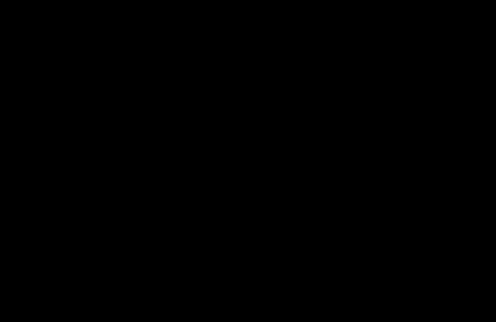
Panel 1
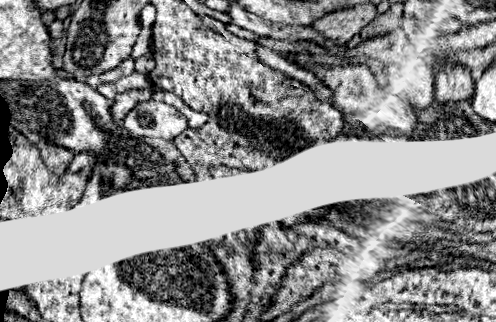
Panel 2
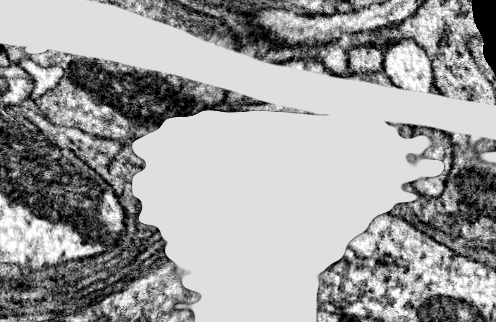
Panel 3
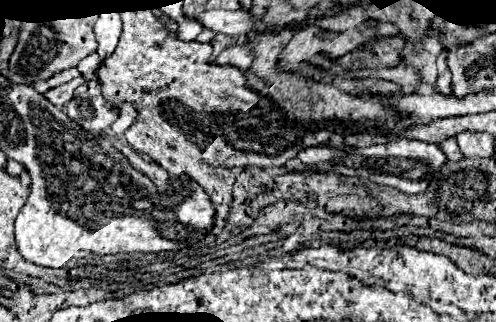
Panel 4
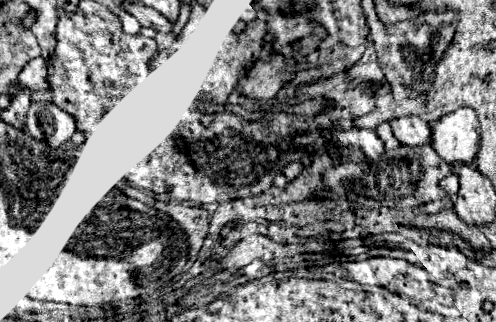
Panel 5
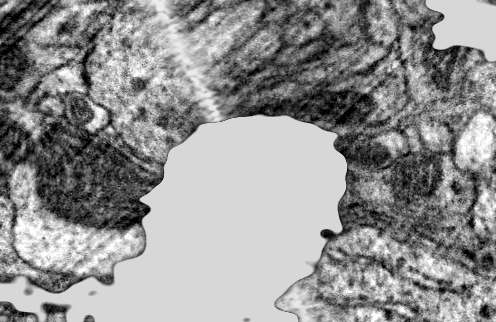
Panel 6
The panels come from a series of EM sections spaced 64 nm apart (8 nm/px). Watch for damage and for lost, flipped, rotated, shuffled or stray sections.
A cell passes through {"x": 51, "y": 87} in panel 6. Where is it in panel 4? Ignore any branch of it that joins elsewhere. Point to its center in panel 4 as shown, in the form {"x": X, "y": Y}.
{"x": 88, "y": 67}

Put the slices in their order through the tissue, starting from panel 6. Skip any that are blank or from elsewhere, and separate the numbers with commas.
6, 5, 4, 3, 2

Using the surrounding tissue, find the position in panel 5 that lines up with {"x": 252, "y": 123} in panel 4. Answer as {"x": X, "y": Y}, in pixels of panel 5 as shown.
{"x": 233, "y": 157}

